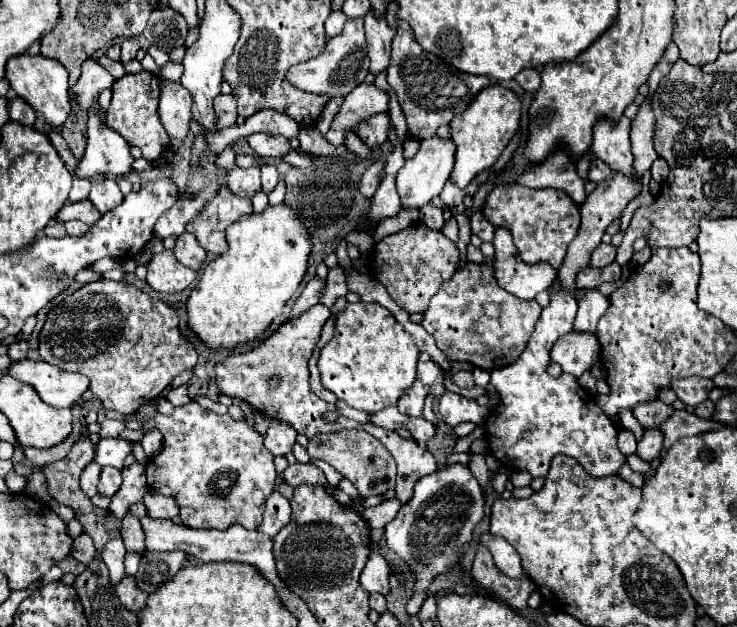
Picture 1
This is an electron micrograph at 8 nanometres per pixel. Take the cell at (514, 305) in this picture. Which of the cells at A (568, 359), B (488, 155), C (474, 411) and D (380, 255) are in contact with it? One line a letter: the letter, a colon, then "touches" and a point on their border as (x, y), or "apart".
A: apart
B: apart
C: apart
D: touches (438, 289)

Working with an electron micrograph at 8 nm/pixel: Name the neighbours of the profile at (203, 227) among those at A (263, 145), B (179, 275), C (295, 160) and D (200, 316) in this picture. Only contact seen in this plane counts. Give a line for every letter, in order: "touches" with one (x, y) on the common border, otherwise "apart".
A: apart
B: apart
C: apart
D: touches (225, 234)

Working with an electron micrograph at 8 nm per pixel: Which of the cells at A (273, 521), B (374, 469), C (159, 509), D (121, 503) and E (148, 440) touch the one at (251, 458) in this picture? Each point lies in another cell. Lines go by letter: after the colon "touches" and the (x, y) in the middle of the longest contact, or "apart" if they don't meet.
A: touches (264, 509)
B: apart
C: touches (167, 496)
D: touches (145, 476)
E: touches (161, 441)

